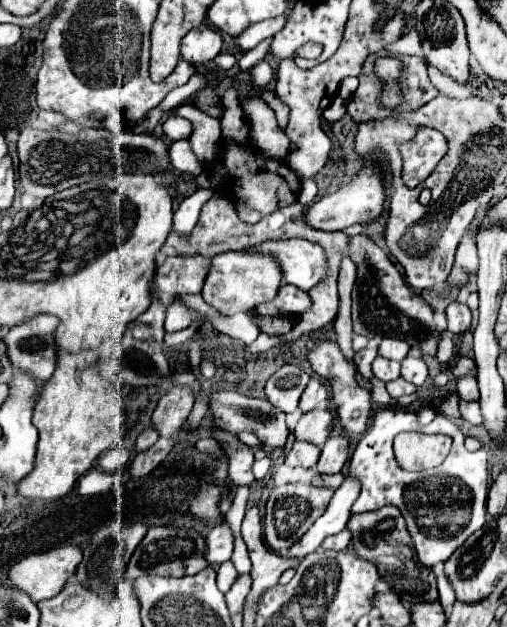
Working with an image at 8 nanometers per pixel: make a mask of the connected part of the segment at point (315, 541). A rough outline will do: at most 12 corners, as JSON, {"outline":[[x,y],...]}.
{"outline":[[347,472],[325,514],[291,546],[289,558],[305,558],[327,536],[341,532],[361,482]]}

